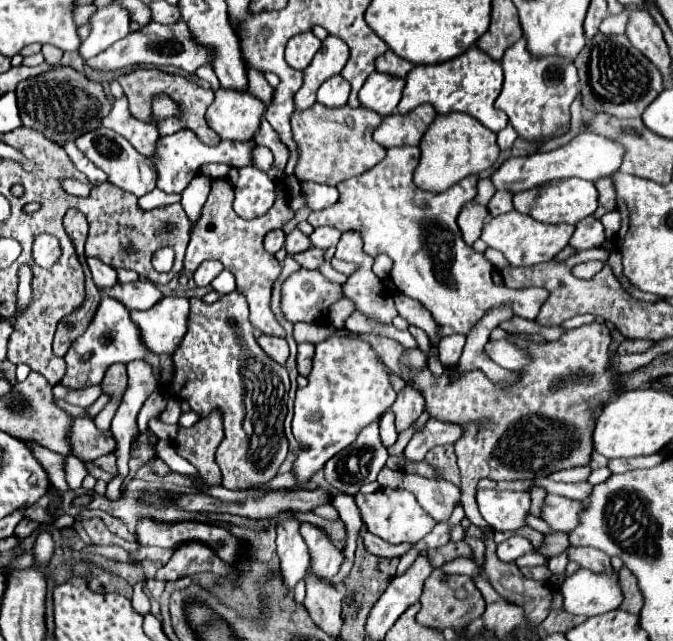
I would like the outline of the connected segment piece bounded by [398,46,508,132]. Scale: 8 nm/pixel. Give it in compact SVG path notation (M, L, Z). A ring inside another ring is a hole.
M472 46L464 54L456 56L454 60L442 64L418 64L406 76L406 88L398 106L400 114L408 114L422 104L432 104L438 114L452 114L464 112L474 116L492 132L500 132L508 126L506 114L494 108L494 100L498 98L502 88L502 66L500 62L488 58L482 50Z

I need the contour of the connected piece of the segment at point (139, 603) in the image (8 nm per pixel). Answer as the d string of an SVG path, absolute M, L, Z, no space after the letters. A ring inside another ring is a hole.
M141 580L134 585L131 598L133 608L142 615L149 613L151 608L150 599L148 597L143 597L143 585L146 582L147 580Z

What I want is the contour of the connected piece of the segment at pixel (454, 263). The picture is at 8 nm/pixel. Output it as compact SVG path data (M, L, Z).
M400 146L400 148L390 148L386 158L382 162L378 162L376 166L372 166L370 170L366 170L360 176L352 176L344 182L340 182L336 188L340 192L340 198L334 206L326 208L326 210L318 210L312 212L308 216L308 222L314 228L320 226L332 226L340 232L358 232L362 236L364 242L364 252L370 256L380 256L380 254L388 254L394 260L390 279L400 292L404 292L406 296L418 300L422 306L426 306L426 310L432 314L434 322L438 324L438 336L446 338L452 334L462 334L468 336L470 330L492 310L492 308L500 308L500 306L510 306L514 316L526 318L526 320L534 320L540 312L540 308L544 306L546 298L548 298L548 290L544 288L522 288L522 290L512 290L512 288L500 288L492 282L492 266L490 262L486 262L486 258L482 258L482 254L474 252L472 246L468 246L462 240L460 228L456 224L458 212L464 208L464 204L468 204L474 196L476 196L476 184L478 184L478 176L470 176L464 178L462 182L458 182L456 186L452 186L446 192L440 194L432 194L432 192L422 192L414 186L412 182L412 172L418 164L420 158L420 150L418 146Z

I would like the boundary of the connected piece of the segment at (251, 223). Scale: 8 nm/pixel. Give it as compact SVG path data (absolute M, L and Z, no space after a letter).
M224 178L214 180L208 202L204 204L204 214L202 214L202 218L196 220L196 228L190 236L184 268L188 272L194 272L204 260L210 260L210 258L220 260L224 264L224 268L236 276L236 290L242 292L248 300L252 326L258 328L266 336L284 338L286 330L280 326L280 322L276 320L276 316L270 308L272 286L278 280L282 268L280 268L280 262L272 254L268 254L262 246L262 240L270 230L282 228L284 222L288 222L294 216L288 208L288 200L290 200L288 190L282 186L282 182L278 182L278 186L280 186L280 194L278 194L278 202L272 206L272 210L266 212L262 218L244 220L232 210L232 200L234 200L232 186Z

